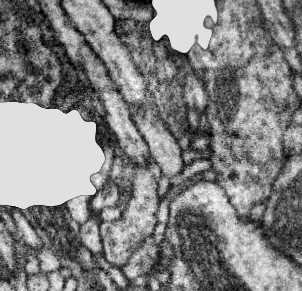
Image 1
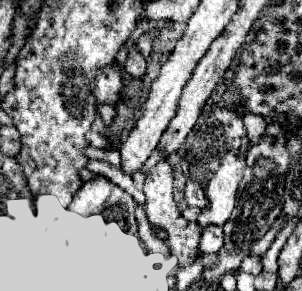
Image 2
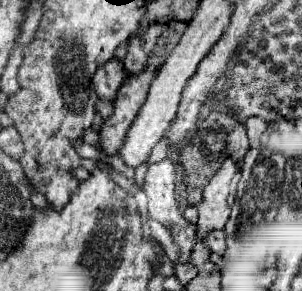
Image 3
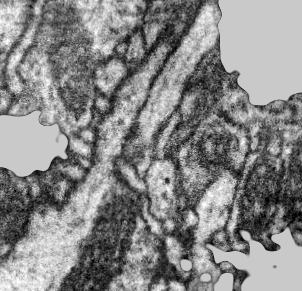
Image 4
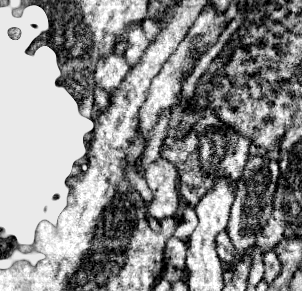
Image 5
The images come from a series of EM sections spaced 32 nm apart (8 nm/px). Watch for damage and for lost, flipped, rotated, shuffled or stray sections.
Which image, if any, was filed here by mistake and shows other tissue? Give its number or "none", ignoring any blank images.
none

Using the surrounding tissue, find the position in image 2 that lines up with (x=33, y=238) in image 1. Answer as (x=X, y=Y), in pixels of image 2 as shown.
(x=268, y=238)

